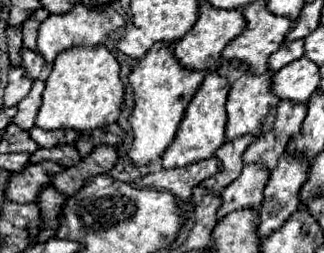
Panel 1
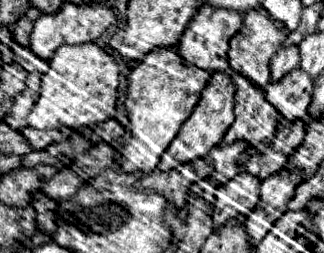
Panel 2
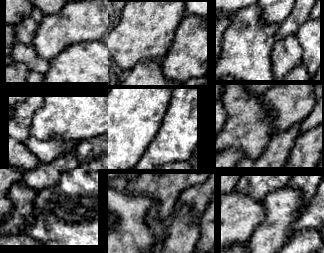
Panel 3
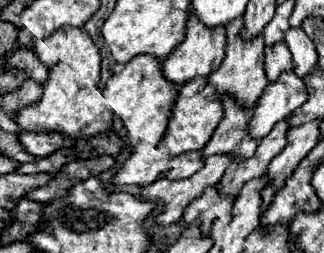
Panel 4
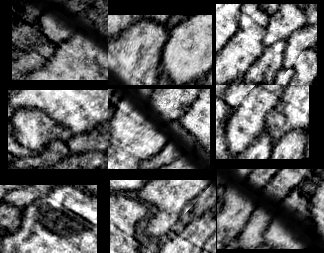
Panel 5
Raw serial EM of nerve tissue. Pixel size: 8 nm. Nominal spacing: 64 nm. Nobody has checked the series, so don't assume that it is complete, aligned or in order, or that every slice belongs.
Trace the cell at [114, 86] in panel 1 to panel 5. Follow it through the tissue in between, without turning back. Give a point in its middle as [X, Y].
[90, 75]

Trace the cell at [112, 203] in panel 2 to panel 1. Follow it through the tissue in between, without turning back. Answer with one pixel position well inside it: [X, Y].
[122, 223]

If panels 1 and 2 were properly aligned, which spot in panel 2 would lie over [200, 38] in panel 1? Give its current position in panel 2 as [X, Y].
[206, 35]

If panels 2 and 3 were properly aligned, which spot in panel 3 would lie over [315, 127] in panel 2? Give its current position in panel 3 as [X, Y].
[316, 125]

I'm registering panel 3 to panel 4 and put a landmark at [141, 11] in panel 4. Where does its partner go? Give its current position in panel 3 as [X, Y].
[142, 19]

